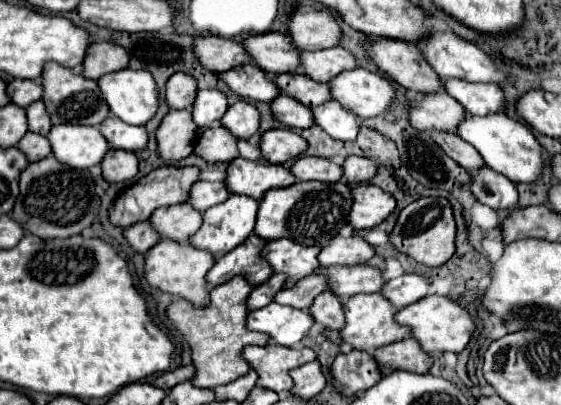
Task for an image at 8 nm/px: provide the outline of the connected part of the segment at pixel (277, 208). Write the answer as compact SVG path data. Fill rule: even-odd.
M303 181L285 189L271 189L259 203L259 217L255 233L267 241L273 239L293 239L301 245L329 245L333 237L339 235L343 227L349 225L349 211L353 205L351 187L345 181L323 183L323 181Z

